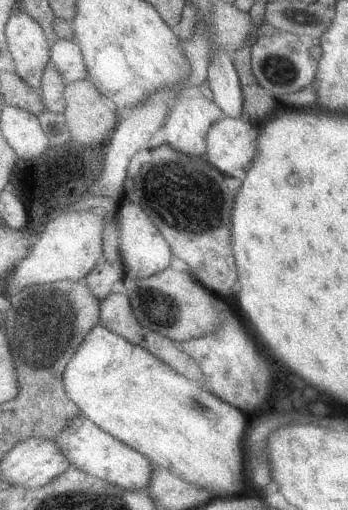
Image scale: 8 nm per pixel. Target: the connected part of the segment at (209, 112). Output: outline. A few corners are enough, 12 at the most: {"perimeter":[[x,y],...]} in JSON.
{"perimeter":[[182,92],[166,118],[164,144],[208,160],[210,128],[222,108]]}

